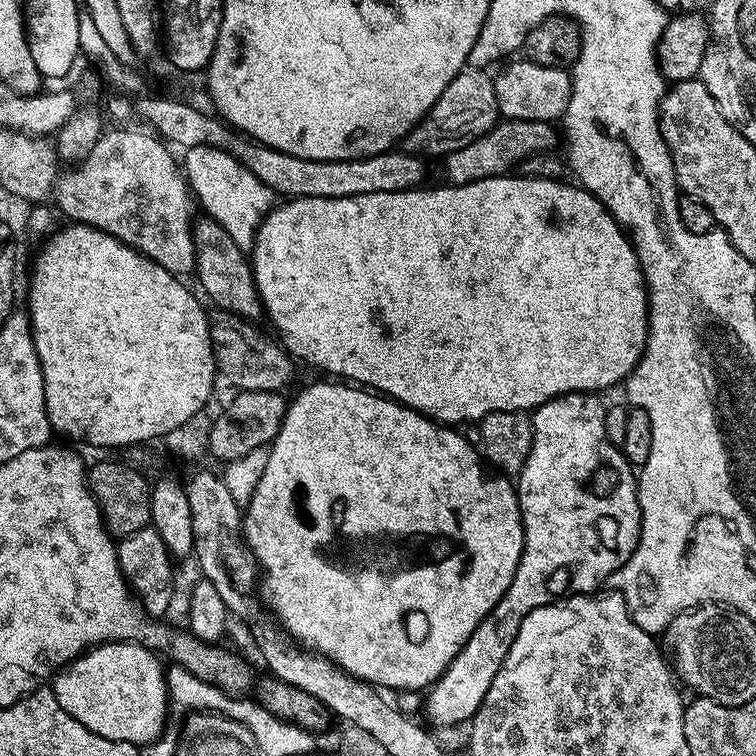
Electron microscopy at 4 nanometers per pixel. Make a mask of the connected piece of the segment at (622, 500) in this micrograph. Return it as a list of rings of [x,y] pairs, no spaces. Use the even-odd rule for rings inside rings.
[[[570,392],[535,409],[537,414],[546,414],[546,426],[540,424],[538,434],[532,434],[530,454],[518,474],[518,515],[524,523],[524,553],[518,562],[518,570],[512,574],[516,579],[516,588],[512,588],[512,600],[503,600],[504,604],[497,602],[500,608],[494,606],[496,620],[488,620],[484,628],[478,628],[480,632],[474,630],[476,640],[468,640],[466,646],[462,646],[462,650],[456,653],[454,662],[450,662],[447,670],[440,673],[427,693],[428,716],[440,728],[452,728],[455,724],[467,725],[482,706],[486,690],[490,690],[490,682],[494,682],[492,668],[496,668],[496,660],[500,660],[500,656],[506,658],[504,652],[492,652],[492,640],[500,640],[500,636],[508,632],[504,624],[512,624],[512,620],[522,622],[520,612],[530,614],[528,608],[534,610],[536,600],[548,601],[548,596],[552,596],[556,588],[589,588],[595,593],[611,575],[606,567],[608,560],[600,560],[600,552],[604,552],[604,556],[608,556],[608,552],[606,547],[596,548],[596,544],[600,544],[601,531],[592,528],[592,520],[608,520],[608,516],[612,516],[612,536],[640,536],[640,500],[636,497],[638,480],[633,466],[629,464],[621,449],[608,445],[608,428],[604,425],[604,408],[600,405],[600,398],[591,392]],[[606,462],[612,466],[612,472],[616,472],[614,494],[610,498],[592,498],[588,496],[588,492],[584,492],[584,486],[576,484],[576,480],[580,480],[582,484],[584,478],[593,470],[593,465],[606,466]]]

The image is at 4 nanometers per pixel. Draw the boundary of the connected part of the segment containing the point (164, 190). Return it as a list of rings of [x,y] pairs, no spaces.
[[[116,126],[113,132],[108,132],[105,136],[102,134],[96,136],[94,142],[94,150],[90,150],[90,154],[82,161],[79,166],[73,172],[68,172],[64,176],[64,188],[68,192],[80,192],[80,200],[76,200],[72,204],[72,212],[75,223],[89,224],[92,228],[97,228],[103,232],[109,232],[114,239],[119,240],[120,243],[128,245],[130,248],[135,248],[137,252],[142,253],[143,256],[147,256],[148,259],[153,260],[158,266],[165,268],[167,272],[173,274],[184,274],[180,272],[191,273],[196,263],[196,247],[192,245],[192,233],[190,231],[190,225],[193,223],[194,215],[192,216],[192,204],[194,208],[194,200],[190,195],[190,189],[188,181],[182,175],[181,165],[171,156],[169,145],[165,144],[163,140],[157,138],[151,131],[140,130],[144,132],[132,132],[128,133],[124,126]]]

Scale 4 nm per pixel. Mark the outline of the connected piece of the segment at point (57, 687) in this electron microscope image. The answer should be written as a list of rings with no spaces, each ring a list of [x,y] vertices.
[[[140,642],[101,644],[55,673],[50,687],[61,708],[76,714],[96,732],[129,739],[137,732],[152,740],[163,732],[168,714],[165,673],[156,669],[152,660],[153,653]]]

